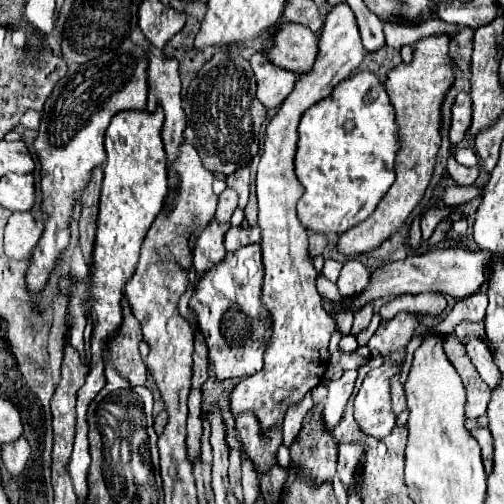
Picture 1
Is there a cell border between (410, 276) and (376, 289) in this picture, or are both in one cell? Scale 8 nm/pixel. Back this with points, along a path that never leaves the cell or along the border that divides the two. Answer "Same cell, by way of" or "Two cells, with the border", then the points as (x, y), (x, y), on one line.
Same cell, by way of (392, 282)

